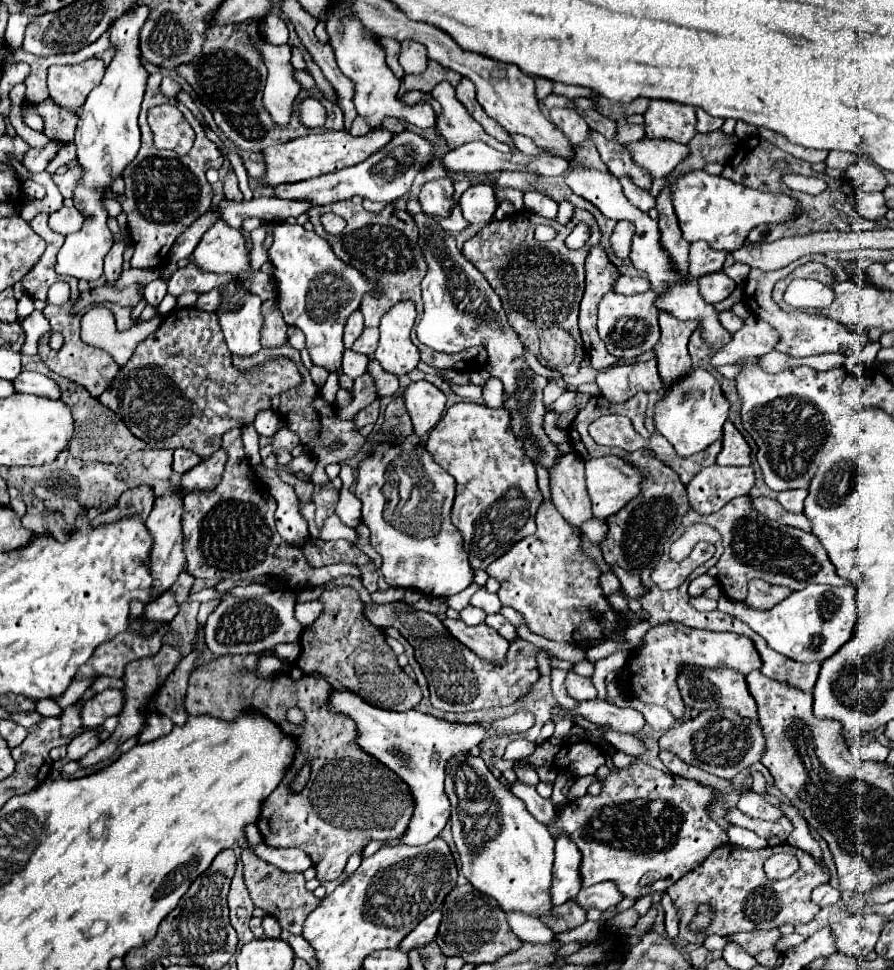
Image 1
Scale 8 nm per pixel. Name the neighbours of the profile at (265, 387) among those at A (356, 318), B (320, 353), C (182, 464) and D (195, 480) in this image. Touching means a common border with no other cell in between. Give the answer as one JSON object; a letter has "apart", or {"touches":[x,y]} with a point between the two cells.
{"A":"apart","B":"apart","C":{"touches":[191,450]},"D":{"touches":[211,453]}}

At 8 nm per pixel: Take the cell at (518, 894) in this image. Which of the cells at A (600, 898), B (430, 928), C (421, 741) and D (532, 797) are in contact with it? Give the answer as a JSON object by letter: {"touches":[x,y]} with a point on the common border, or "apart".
{"A":"apart","B":"apart","C":{"touches":[443,783]},"D":{"touches":[528,810]}}

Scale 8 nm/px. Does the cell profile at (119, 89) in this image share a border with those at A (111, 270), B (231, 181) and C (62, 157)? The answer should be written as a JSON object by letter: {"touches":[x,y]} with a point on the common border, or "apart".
{"A":{"touches":[104,259]},"B":"apart","C":{"touches":[76,149]}}

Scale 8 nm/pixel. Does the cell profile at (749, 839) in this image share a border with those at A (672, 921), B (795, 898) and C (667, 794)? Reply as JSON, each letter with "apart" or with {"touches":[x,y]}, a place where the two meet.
{"A":"apart","B":{"touches":[746,848]},"C":{"touches":[729,836]}}

